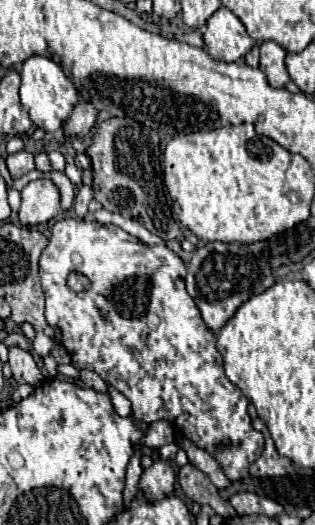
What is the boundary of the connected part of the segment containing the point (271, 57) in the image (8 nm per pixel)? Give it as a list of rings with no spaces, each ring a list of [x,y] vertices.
[[[273,41],[261,43],[261,59],[259,69],[267,75],[271,87],[285,87],[289,81],[289,73],[285,69],[285,49]]]

